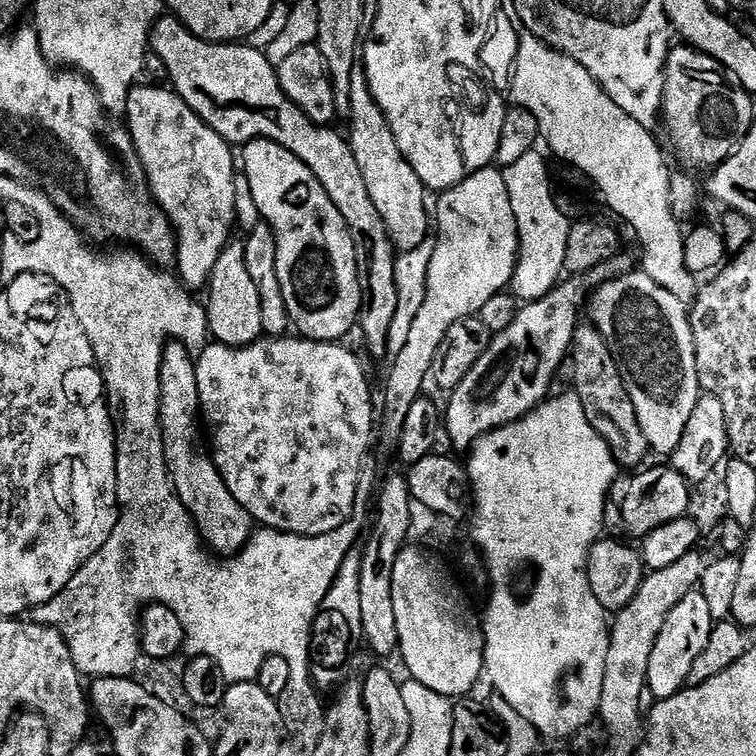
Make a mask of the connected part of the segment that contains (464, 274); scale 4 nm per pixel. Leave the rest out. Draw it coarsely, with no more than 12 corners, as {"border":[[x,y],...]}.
{"border":[[504,173],[439,193],[426,298],[391,357],[380,456],[454,322],[511,285],[520,235]]}

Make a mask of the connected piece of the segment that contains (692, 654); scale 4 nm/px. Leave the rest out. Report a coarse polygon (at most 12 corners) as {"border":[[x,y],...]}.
{"border":[[699,590],[670,610],[650,654],[653,701],[684,691],[710,642]]}

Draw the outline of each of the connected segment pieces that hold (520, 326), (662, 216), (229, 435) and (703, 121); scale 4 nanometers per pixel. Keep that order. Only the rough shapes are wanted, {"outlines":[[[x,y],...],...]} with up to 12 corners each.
{"outlines":[[[622,250],[495,333],[451,389],[446,436],[471,449],[549,395],[580,307],[637,267]],[[523,41],[519,103],[636,231],[642,271],[695,300],[670,167],[578,61]],[[340,342],[209,343],[212,460],[257,525],[353,515],[372,388]],[[676,46],[662,128],[712,170],[754,121],[753,97],[720,63]]]}

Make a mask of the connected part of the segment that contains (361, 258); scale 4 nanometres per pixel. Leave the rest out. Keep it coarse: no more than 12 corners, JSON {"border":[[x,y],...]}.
{"border":[[161,14],[150,50],[229,145],[294,153],[346,222],[359,331],[388,348],[393,244],[351,143],[315,124],[248,42]]}

